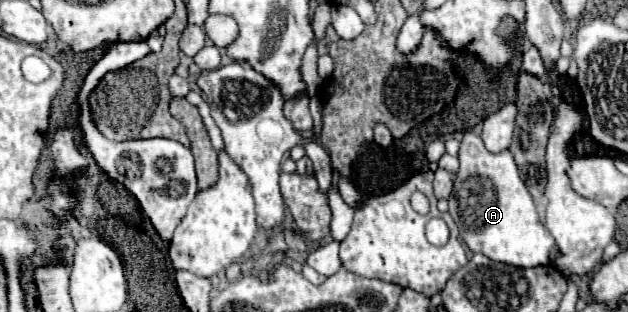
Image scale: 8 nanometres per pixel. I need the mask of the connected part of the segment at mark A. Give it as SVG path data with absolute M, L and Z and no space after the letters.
M466 133L460 145L460 171L454 179L454 189L448 199L448 213L456 221L460 239L470 251L478 251L492 261L514 267L538 267L550 263L554 237L540 223L534 201L520 179L518 167L510 151L498 155L488 153L482 139Z

